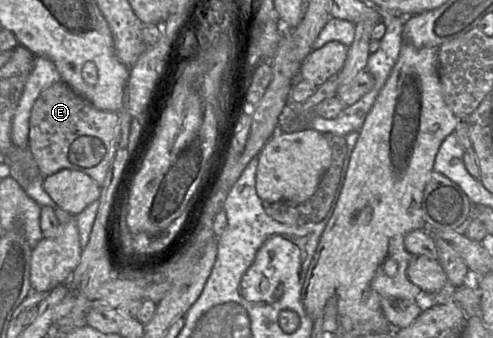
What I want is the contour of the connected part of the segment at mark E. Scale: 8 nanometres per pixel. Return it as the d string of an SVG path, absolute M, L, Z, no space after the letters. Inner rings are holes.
M60 80L43 90L32 107L27 148L38 165L41 177L63 169L76 170L89 175L102 186L115 156L118 135L119 112L97 109Z

